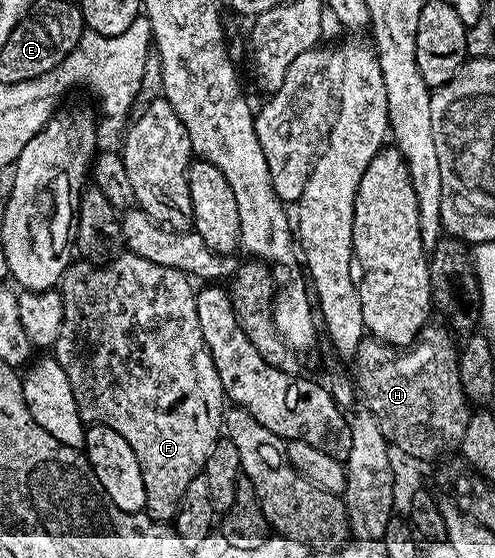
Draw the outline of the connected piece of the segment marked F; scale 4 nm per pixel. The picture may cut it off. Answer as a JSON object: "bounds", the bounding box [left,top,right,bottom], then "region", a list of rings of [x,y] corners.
{"bounds":[54,251,226,523],"region":[[[127,251],[121,252],[121,254],[121,257],[114,258],[109,265],[100,265],[97,269],[95,269],[95,267],[88,261],[80,261],[77,265],[76,262],[69,264],[67,271],[65,271],[63,277],[60,278],[60,284],[58,286],[58,292],[62,299],[62,307],[64,310],[62,311],[62,327],[58,331],[58,339],[54,346],[54,356],[58,363],[61,364],[62,370],[66,371],[67,378],[70,379],[71,390],[74,391],[74,403],[78,407],[78,415],[80,418],[89,426],[105,425],[114,431],[118,431],[118,435],[122,435],[122,439],[126,439],[126,443],[130,443],[130,451],[134,451],[134,455],[138,459],[140,470],[142,471],[142,483],[146,487],[146,503],[144,504],[144,509],[152,520],[168,523],[175,518],[182,495],[186,495],[186,487],[190,487],[190,479],[201,476],[206,459],[210,455],[210,451],[216,446],[216,442],[221,440],[222,422],[226,412],[226,398],[224,395],[224,388],[222,387],[222,379],[218,379],[218,371],[214,367],[214,359],[210,355],[210,351],[202,339],[202,327],[198,327],[198,307],[196,306],[197,290],[195,288],[192,289],[193,282],[190,280],[188,274],[178,271],[174,267],[162,267],[158,263],[150,263],[150,259],[142,259],[138,255],[134,255]]]}

